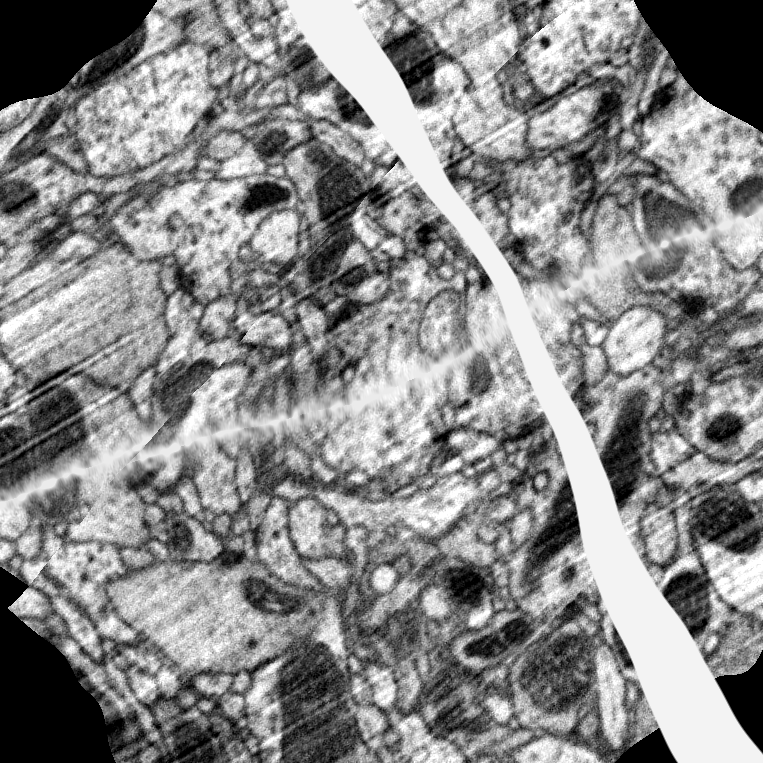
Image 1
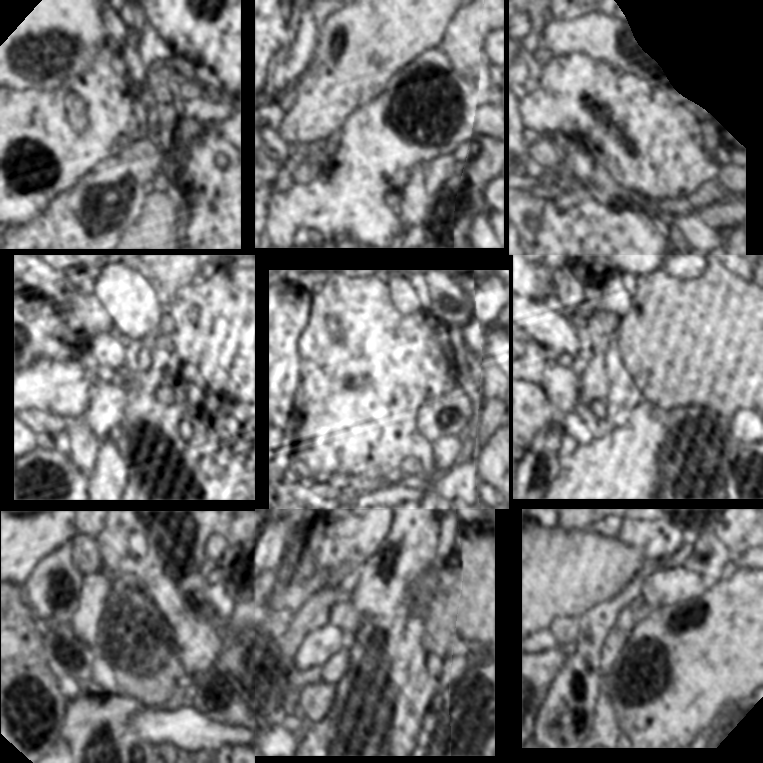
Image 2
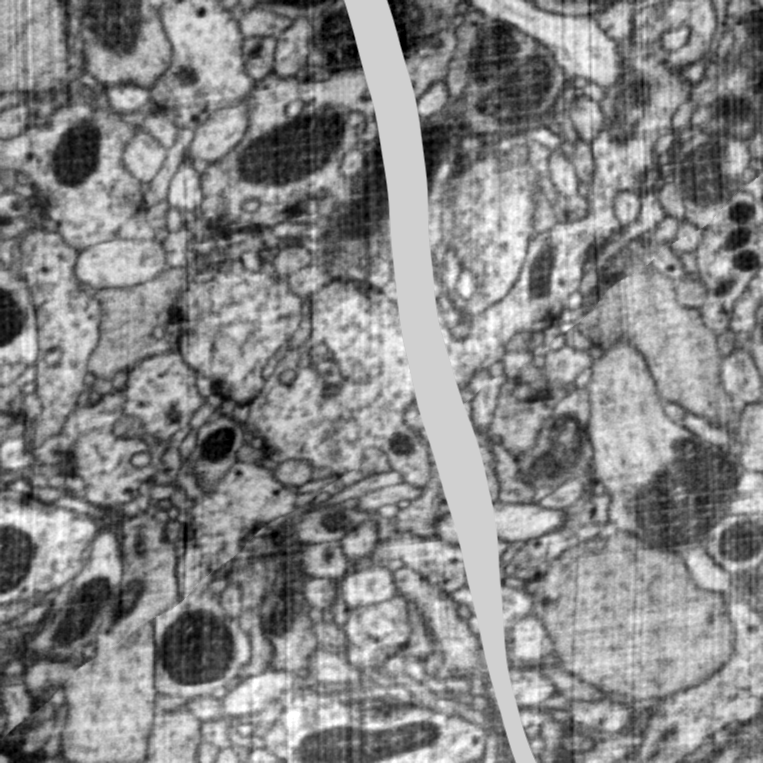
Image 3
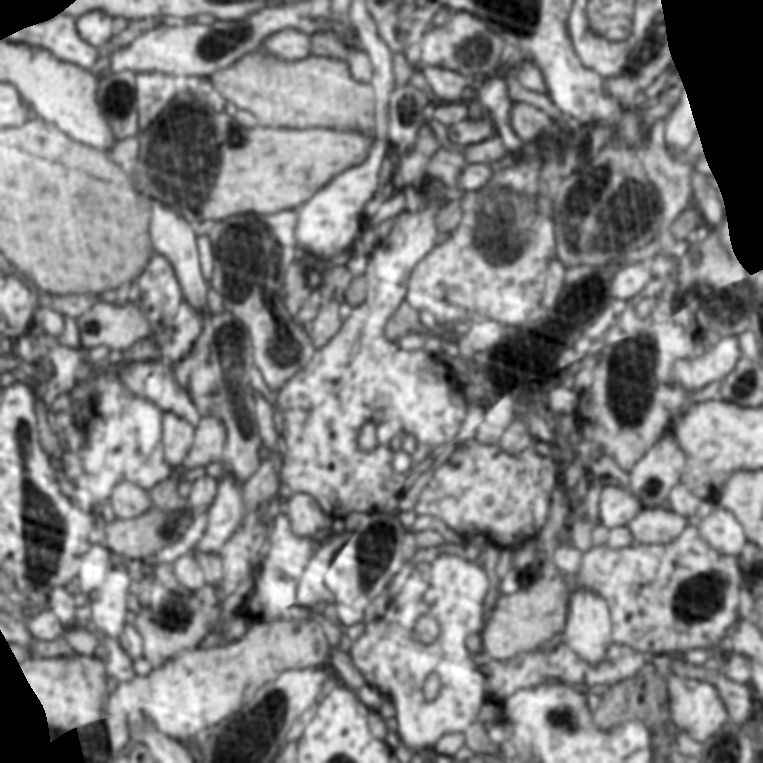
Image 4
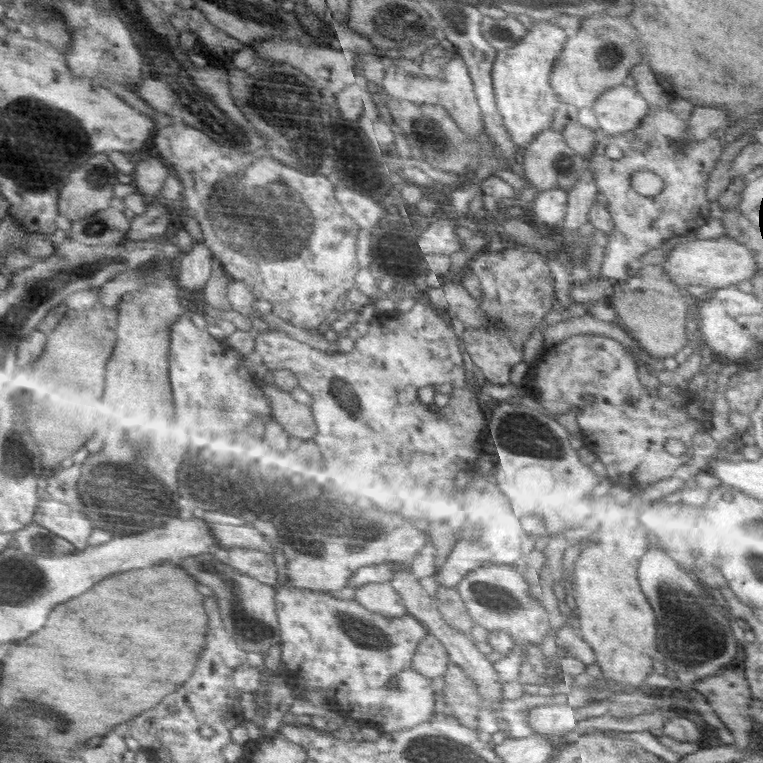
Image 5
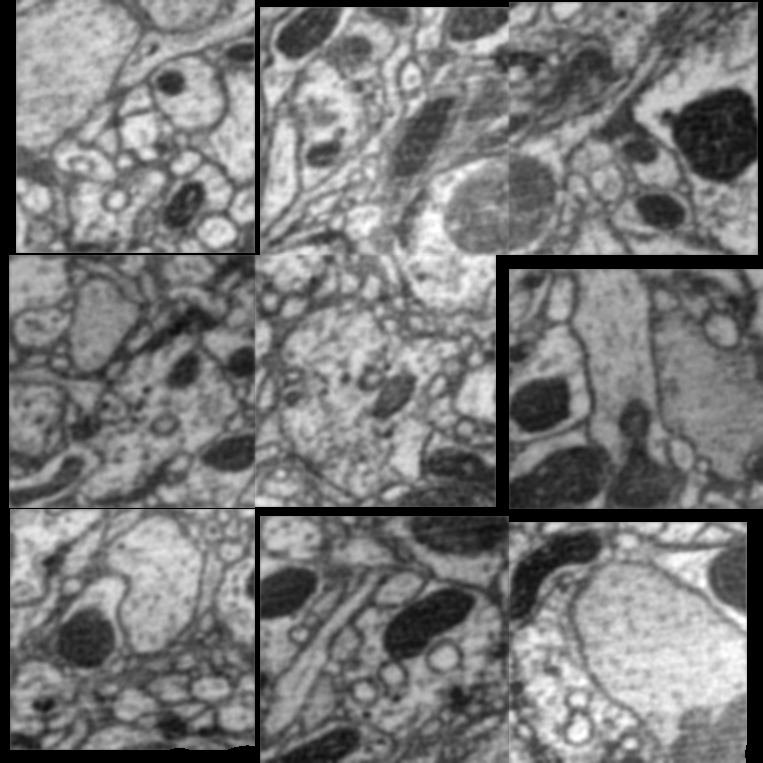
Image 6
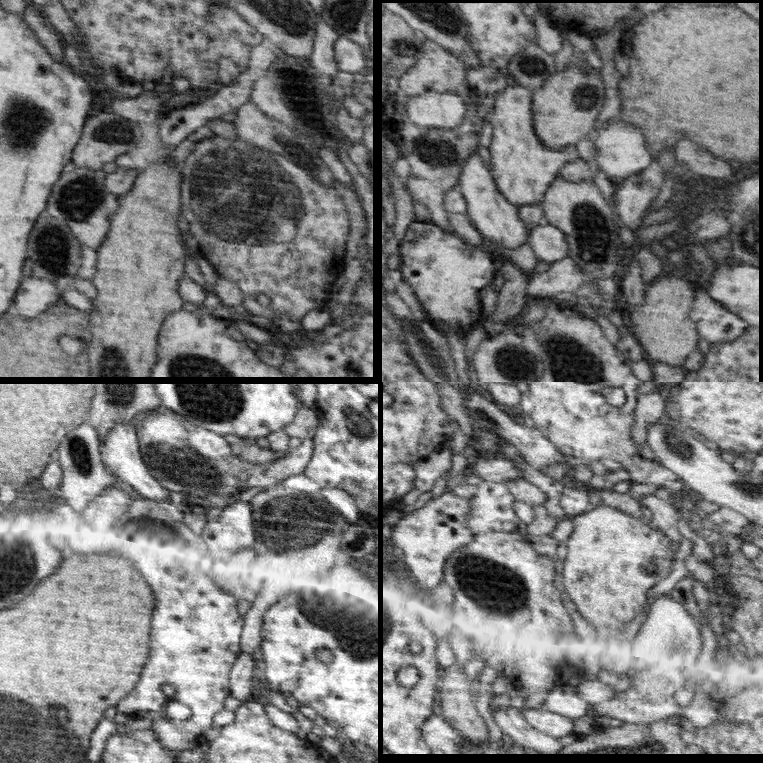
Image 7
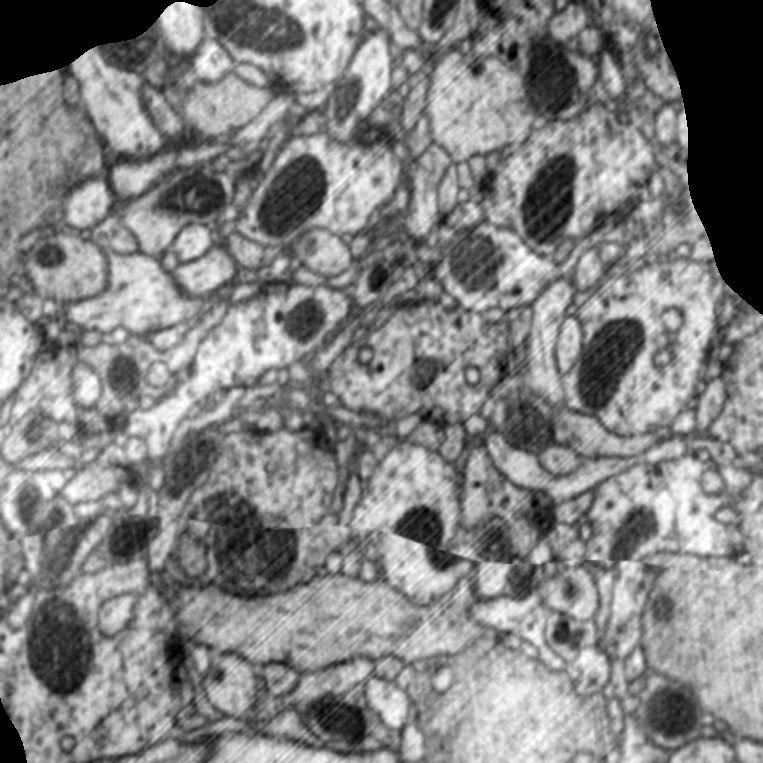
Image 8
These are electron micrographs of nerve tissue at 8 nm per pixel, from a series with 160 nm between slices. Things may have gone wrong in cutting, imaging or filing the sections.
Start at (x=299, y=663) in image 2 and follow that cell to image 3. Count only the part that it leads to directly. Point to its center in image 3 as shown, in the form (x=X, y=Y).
(x=561, y=172)

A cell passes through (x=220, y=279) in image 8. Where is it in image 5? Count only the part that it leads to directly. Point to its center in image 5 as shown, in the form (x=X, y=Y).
(x=456, y=93)

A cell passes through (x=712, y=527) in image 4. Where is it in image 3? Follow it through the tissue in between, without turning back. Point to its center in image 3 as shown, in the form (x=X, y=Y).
(x=125, y=98)

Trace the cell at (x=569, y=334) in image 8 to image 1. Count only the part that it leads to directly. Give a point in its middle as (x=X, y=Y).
(x=275, y=241)

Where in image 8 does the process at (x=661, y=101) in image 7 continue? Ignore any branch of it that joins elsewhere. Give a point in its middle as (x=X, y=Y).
(x=4, y=178)

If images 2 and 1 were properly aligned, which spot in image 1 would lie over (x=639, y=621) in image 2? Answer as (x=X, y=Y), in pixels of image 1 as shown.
(x=76, y=648)

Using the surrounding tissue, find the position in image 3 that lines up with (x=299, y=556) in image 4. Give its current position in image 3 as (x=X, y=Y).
(x=244, y=492)

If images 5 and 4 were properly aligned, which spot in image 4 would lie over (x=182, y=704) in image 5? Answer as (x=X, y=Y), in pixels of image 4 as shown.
(x=13, y=281)

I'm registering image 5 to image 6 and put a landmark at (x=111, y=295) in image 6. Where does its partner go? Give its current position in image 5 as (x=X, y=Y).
(x=645, y=277)

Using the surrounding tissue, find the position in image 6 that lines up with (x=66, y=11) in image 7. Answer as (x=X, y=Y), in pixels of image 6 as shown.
(x=675, y=19)

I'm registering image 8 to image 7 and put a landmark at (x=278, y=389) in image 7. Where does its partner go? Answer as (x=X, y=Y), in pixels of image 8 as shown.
(x=394, y=469)

